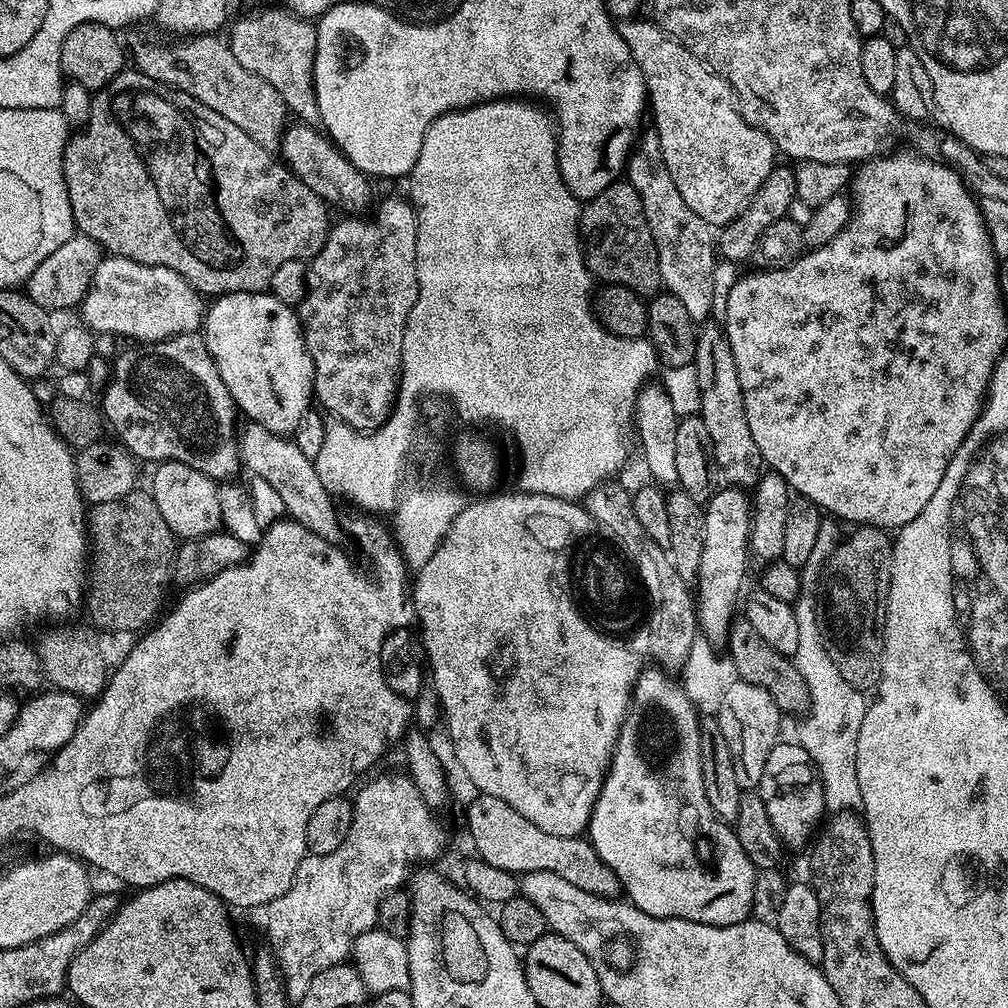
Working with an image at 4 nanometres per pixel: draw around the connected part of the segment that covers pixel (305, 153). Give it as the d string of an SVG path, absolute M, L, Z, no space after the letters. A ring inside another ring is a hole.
M303 122L289 123L280 141L280 152L289 170L333 209L345 208L348 211L345 213L360 214L368 203L373 203L373 181L356 169L319 127Z

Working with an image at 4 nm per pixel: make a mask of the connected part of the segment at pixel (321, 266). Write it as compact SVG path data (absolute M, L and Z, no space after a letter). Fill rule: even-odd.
M392 196L389 200L384 200L380 205L375 205L376 213L369 220L360 220L364 218L344 218L348 220L340 220L331 225L328 230L328 237L322 246L322 250L317 256L312 257L308 264L308 292L304 295L304 301L298 305L298 315L300 318L300 328L304 331L304 341L306 342L306 350L310 354L310 358L314 362L314 396L318 401L319 407L325 413L333 412L335 419L341 424L349 424L352 428L357 428L360 432L373 432L375 428L380 428L388 420L388 415L392 413L392 408L396 405L396 389L400 386L400 363L404 357L404 331L406 330L406 322L409 320L410 310L414 310L414 302L418 298L418 274L416 273L416 209L412 207L407 199L399 200L398 197Z

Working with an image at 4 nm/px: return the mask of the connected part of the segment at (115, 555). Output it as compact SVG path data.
M137 490L114 502L91 505L86 512L86 527L90 541L90 572L96 581L86 588L86 608L92 620L108 632L136 632L147 629L161 615L160 603L168 583L173 583L176 571L178 537L166 526L158 502L154 502L151 491Z

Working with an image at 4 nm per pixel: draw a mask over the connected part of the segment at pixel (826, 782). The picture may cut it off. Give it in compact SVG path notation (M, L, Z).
M821 519L818 526L818 539L814 542L814 551L810 558L799 568L800 595L794 601L796 617L798 618L798 650L794 657L796 668L806 678L808 687L808 711L800 724L800 736L798 742L810 754L812 765L816 767L816 773L820 775L822 782L822 794L824 795L824 806L829 813L856 812L862 809L862 789L858 786L858 766L856 755L858 754L858 730L862 730L862 718L866 707L866 696L861 689L850 686L842 674L838 674L838 666L830 662L830 654L826 654L826 646L822 642L822 634L818 630L816 621L816 586L820 582L820 570L824 567L824 561L830 558L830 554L836 549L842 539L841 525L835 519Z

